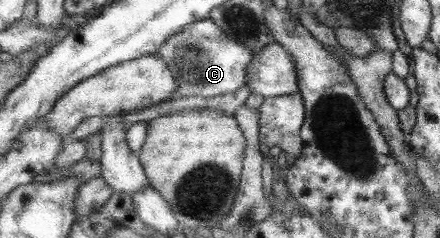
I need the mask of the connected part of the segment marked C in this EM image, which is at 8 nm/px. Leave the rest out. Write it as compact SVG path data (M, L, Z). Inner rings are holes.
M211 18L187 25L157 51L174 73L180 86L176 97L212 97L235 94L247 83L248 68L254 51L228 37Z

